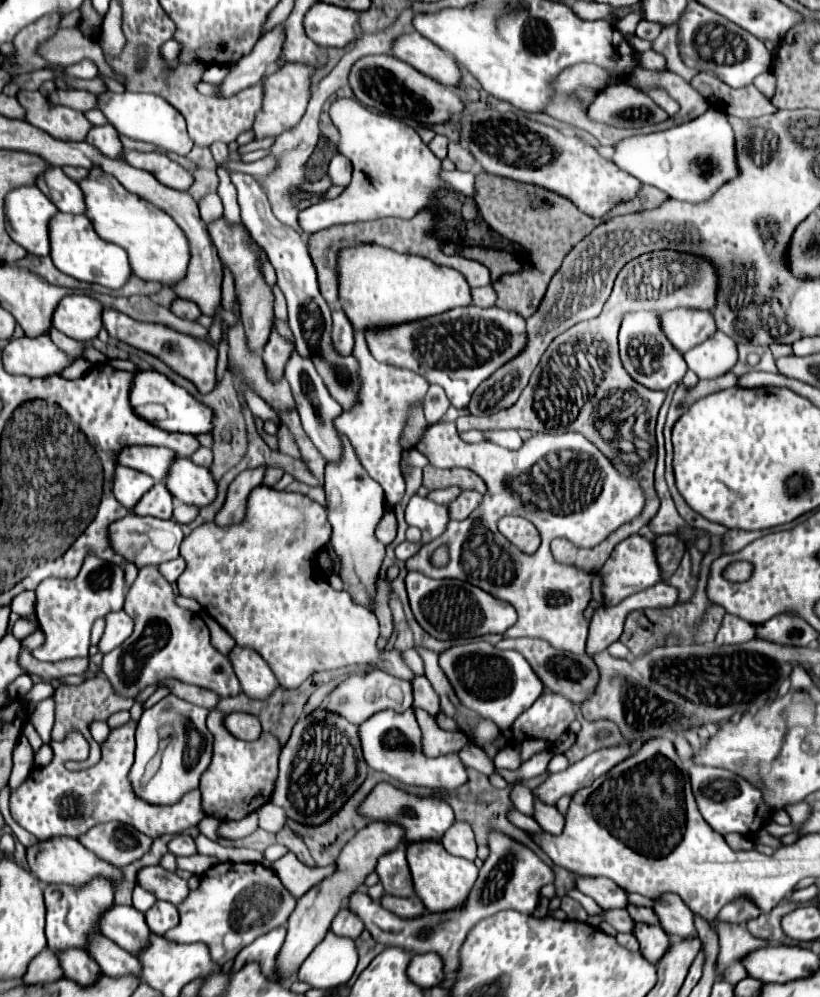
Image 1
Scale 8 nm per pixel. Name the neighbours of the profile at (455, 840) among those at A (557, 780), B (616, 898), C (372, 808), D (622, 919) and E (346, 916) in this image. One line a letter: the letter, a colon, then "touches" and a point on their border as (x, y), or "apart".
A: apart
B: apart
C: touches (448, 828)
D: apart
E: apart

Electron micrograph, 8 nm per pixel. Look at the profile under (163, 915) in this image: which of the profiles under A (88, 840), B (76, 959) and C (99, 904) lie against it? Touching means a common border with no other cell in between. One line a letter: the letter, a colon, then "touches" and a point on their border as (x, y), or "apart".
A: apart
B: apart
C: apart

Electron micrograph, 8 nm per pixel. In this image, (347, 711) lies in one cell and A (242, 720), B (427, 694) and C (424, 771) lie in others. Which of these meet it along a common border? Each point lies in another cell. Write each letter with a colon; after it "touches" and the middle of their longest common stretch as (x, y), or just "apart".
A: apart
B: touches (412, 694)
C: touches (382, 710)

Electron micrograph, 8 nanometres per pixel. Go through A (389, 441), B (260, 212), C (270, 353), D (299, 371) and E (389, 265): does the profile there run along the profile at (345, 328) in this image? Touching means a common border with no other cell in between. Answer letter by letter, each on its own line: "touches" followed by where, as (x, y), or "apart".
A: touches (353, 341)
B: touches (331, 339)
C: apart
D: apart
E: touches (346, 316)

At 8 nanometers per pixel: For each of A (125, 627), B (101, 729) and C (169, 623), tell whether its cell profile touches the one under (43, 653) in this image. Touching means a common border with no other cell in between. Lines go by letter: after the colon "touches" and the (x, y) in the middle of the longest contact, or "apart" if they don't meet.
A: touches (113, 611)
B: apart
C: touches (124, 598)

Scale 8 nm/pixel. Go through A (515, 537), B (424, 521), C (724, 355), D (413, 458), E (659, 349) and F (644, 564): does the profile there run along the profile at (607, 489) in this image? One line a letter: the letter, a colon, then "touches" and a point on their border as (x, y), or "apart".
A: touches (512, 542)
B: touches (437, 536)
C: apart
D: touches (422, 455)
E: apart
F: touches (601, 588)

